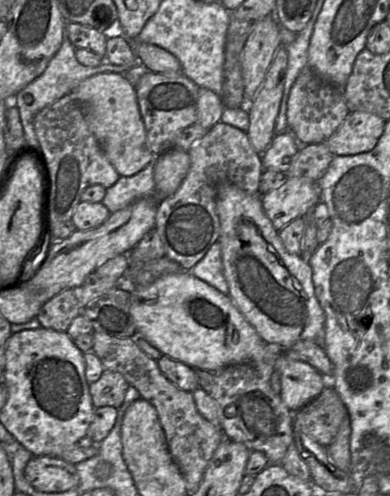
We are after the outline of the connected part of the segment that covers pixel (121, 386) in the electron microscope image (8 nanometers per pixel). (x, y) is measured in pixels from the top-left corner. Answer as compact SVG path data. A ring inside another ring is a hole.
M104 369L101 377L89 384L94 408L111 406L118 409L124 401L129 386L123 375Z

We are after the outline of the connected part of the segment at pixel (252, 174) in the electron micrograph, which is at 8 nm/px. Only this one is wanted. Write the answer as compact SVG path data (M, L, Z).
M222 122L210 128L187 152L190 156L189 171L173 195L158 201L154 229L163 242L165 256L190 270L220 236L216 211L220 184L230 183L248 194L258 194L264 168L262 154L253 149L247 133Z

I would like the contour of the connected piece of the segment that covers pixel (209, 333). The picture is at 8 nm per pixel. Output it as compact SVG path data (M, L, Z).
M190 272L163 275L148 286L127 287L127 290L137 333L162 355L208 372L246 361L271 362L279 373L279 394L291 412L299 411L327 386L328 379L310 364L293 360L284 349L267 344L228 295Z

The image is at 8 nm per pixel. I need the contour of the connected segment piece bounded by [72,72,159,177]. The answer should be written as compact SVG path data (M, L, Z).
M99 73L80 82L72 91L85 105L91 132L105 156L120 176L130 177L144 169L155 156L147 146L146 131L140 114L134 86L119 73Z

